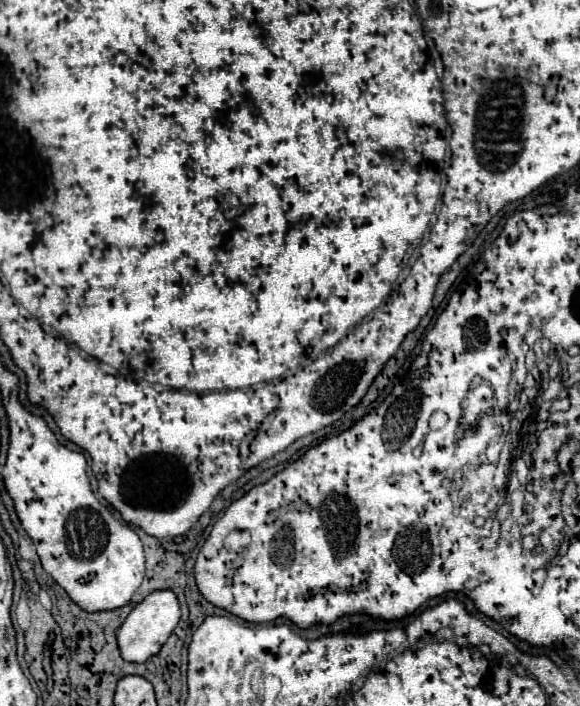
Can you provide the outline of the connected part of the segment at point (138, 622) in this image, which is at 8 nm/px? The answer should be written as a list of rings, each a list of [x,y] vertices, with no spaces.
[[[171,590],[151,592],[143,602],[139,602],[129,612],[129,616],[125,618],[125,622],[121,624],[117,632],[117,646],[119,646],[123,660],[137,662],[137,664],[147,662],[151,656],[155,656],[161,650],[161,646],[167,642],[169,634],[173,632],[179,620],[181,620],[181,610],[179,610],[179,602],[175,594]]]

